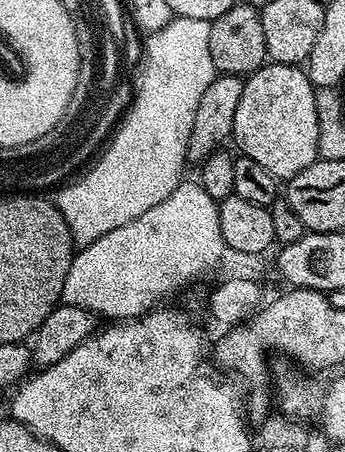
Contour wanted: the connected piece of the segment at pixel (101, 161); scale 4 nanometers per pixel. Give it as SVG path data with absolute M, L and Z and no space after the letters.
M173 16L172 21L166 23L161 30L149 33L143 38L144 70L140 73L140 82L138 80L135 82L131 104L128 105L122 120L115 126L110 140L103 146L104 154L100 158L97 156L87 166L88 173L82 174L77 181L69 180L64 185L69 184L65 189L60 187L55 190L57 193L56 197L54 196L54 203L62 219L66 219L70 227L70 235L77 246L92 245L94 239L102 239L102 235L110 235L114 227L122 227L125 223L138 219L145 211L150 211L150 207L158 207L158 203L162 203L162 199L169 197L174 187L180 185L185 176L184 165L186 166L188 161L190 127L194 127L194 115L198 111L198 103L202 103L202 95L206 95L206 87L210 87L212 80L218 76L210 59L211 26L212 22L206 19Z

